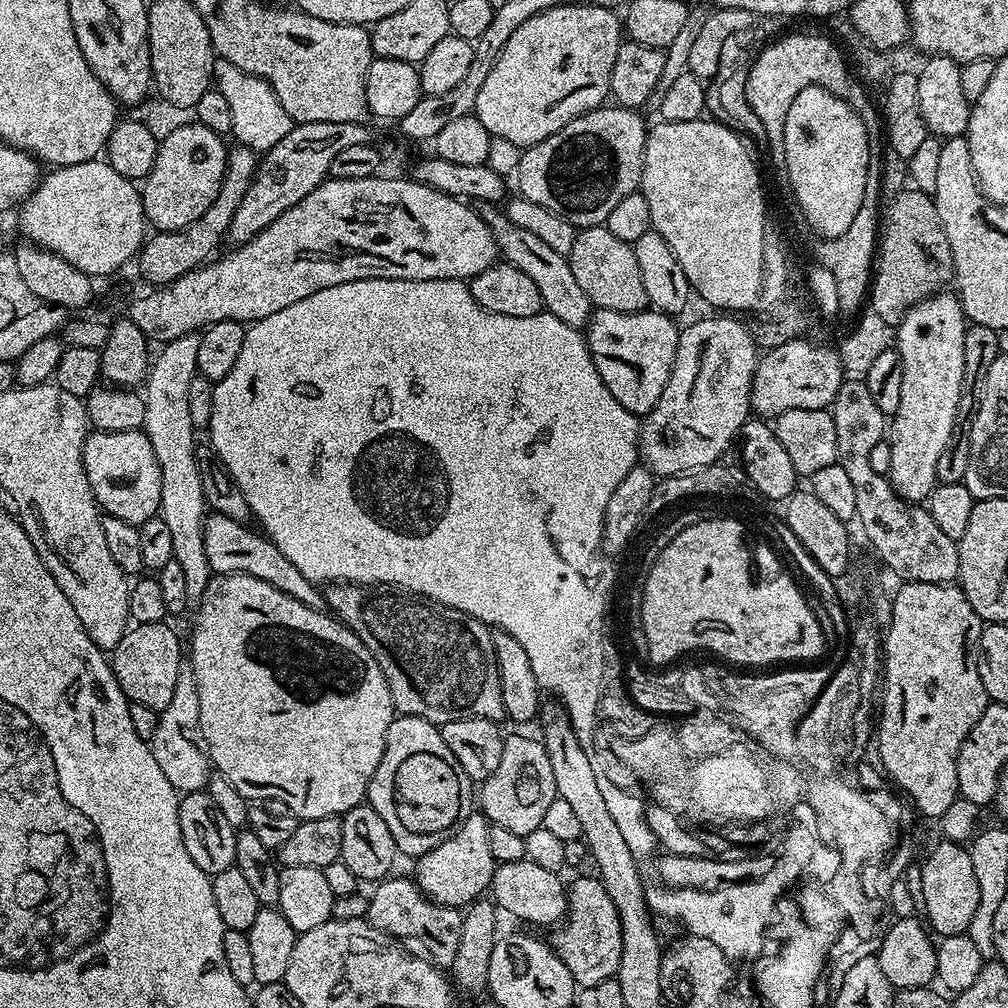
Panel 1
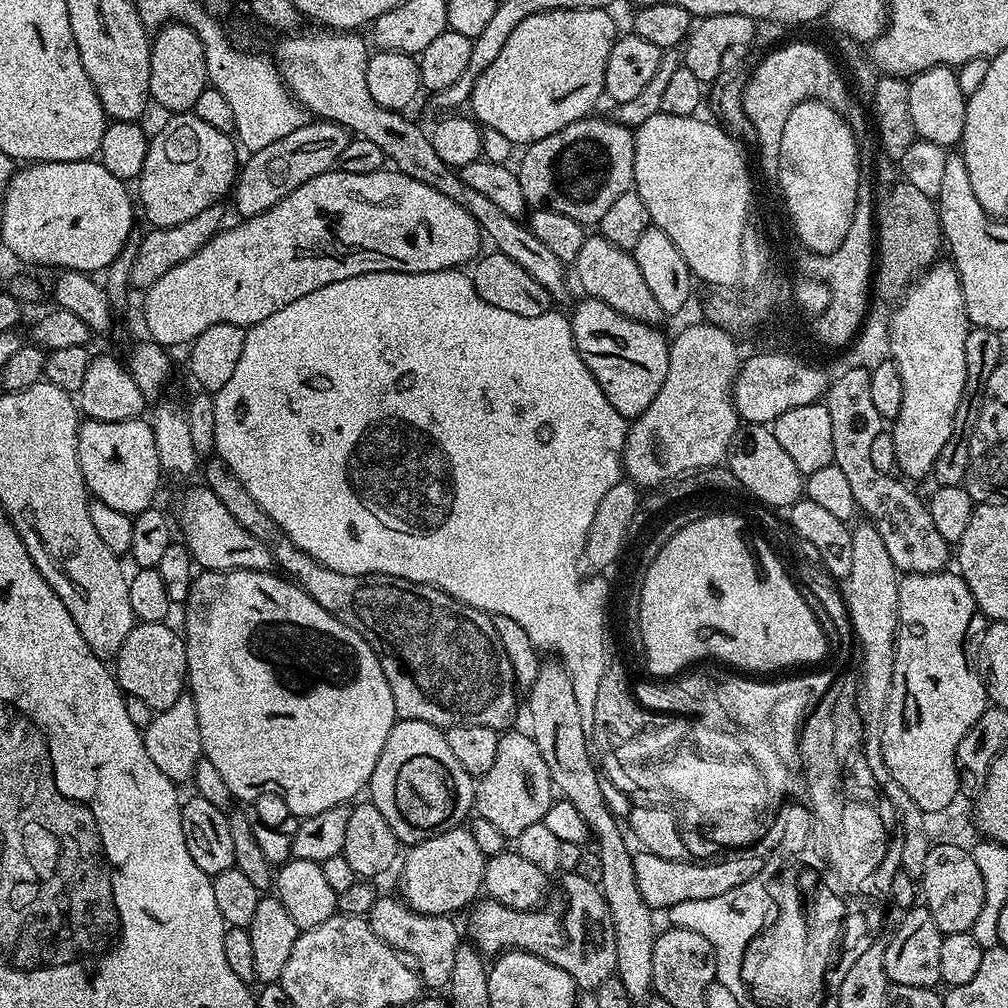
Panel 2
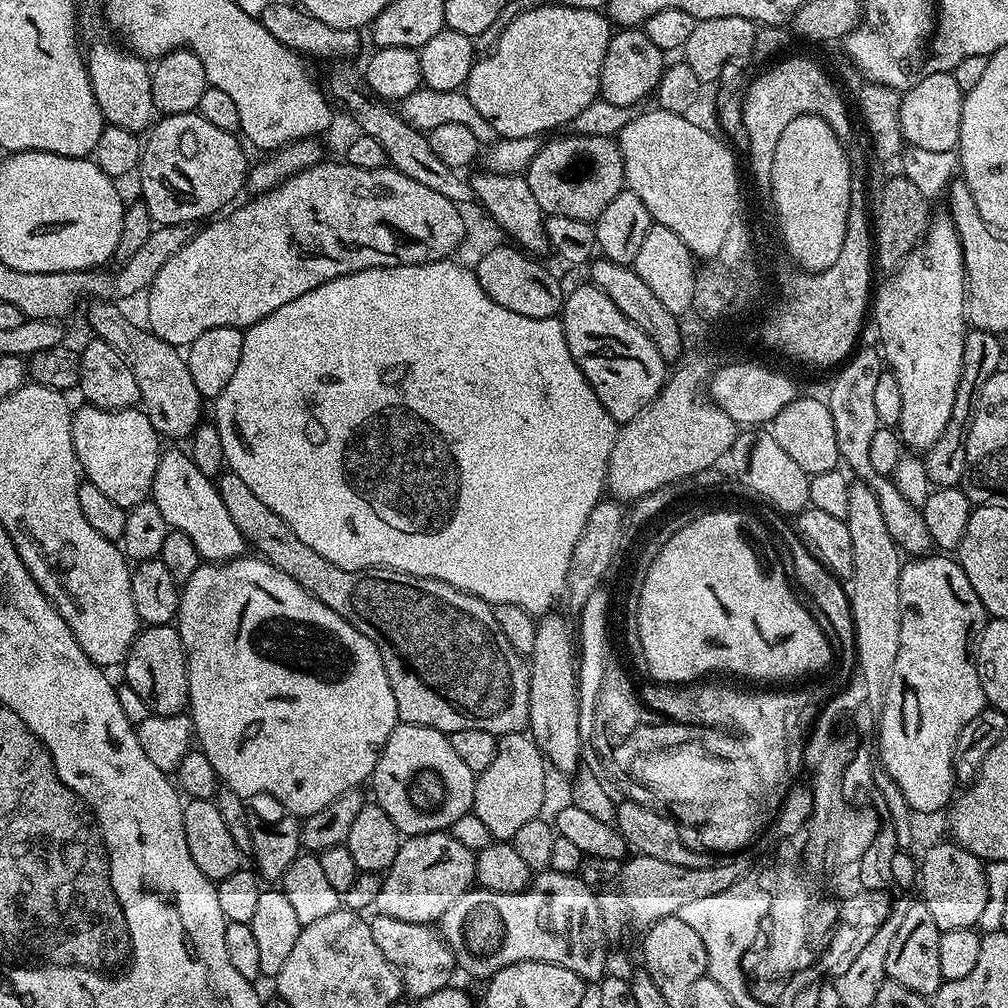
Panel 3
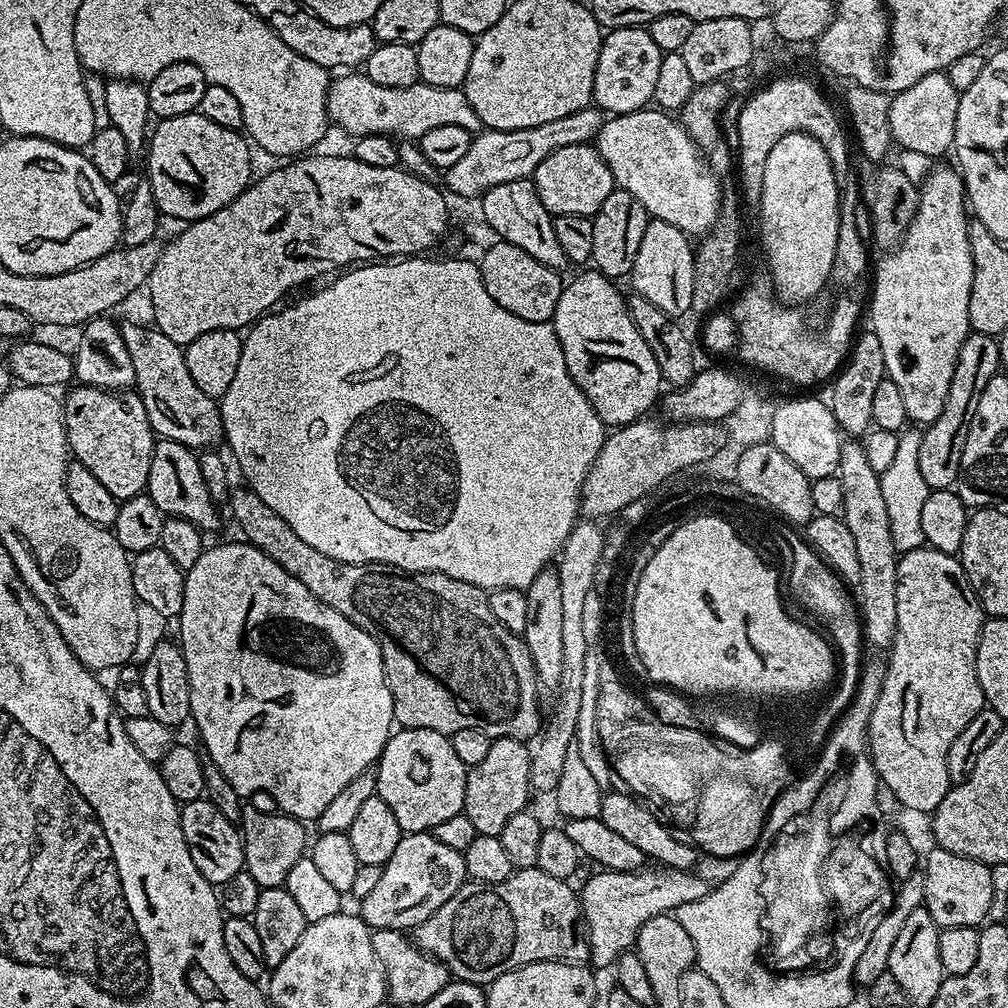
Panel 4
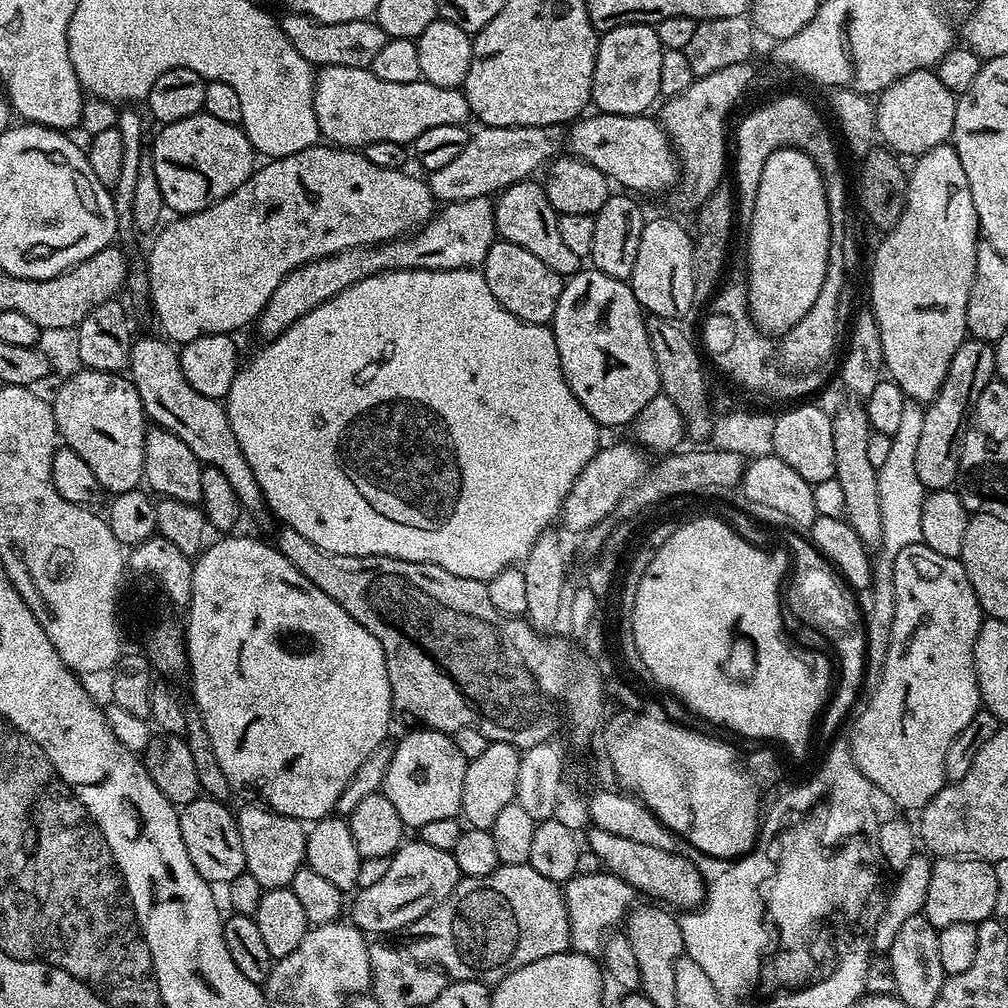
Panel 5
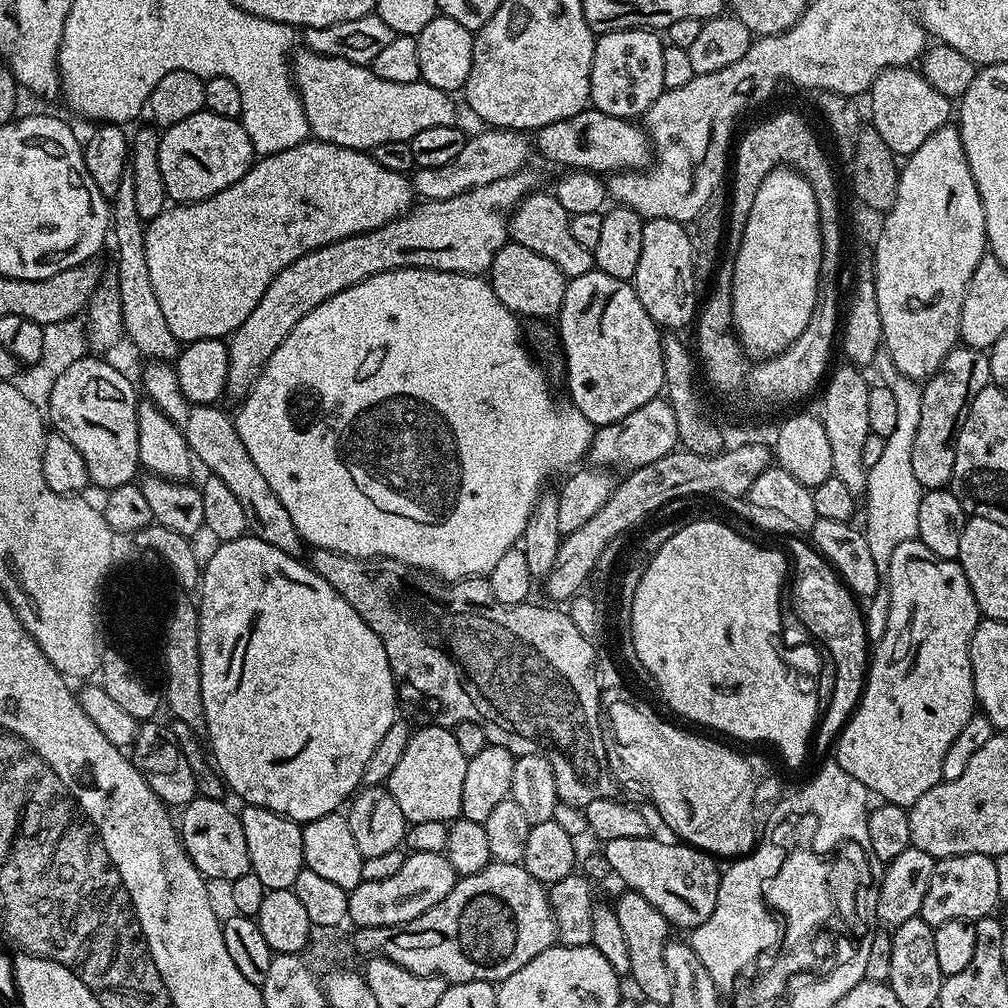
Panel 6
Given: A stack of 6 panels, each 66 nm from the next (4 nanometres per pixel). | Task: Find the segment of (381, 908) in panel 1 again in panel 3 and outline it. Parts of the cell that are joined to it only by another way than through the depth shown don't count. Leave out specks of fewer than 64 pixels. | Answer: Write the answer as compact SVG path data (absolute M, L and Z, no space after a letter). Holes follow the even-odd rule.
M379 914L373 917L370 920L370 934L374 934L374 943L377 944L378 950L382 950L384 957L396 967L400 973L403 991L413 1001L426 998L426 994L434 994L453 983L452 975L457 975L458 972L456 959L444 937L432 924L402 922L402 918Z

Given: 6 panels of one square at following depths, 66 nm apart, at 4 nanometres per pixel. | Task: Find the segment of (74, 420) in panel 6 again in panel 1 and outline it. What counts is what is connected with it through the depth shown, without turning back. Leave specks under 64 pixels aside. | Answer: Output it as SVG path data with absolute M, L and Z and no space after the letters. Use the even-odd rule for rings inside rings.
M143 430L89 431L84 443L84 469L101 513L137 526L159 513L162 474L154 446Z

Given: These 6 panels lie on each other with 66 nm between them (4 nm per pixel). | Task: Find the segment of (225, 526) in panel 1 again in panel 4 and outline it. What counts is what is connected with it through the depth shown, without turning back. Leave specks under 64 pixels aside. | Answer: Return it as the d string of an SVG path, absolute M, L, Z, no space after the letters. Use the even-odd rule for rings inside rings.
M157 439L150 458L150 478L146 494L158 506L165 517L190 522L201 533L209 534L220 524L220 512L202 482L200 457L193 449L182 446L173 440Z

